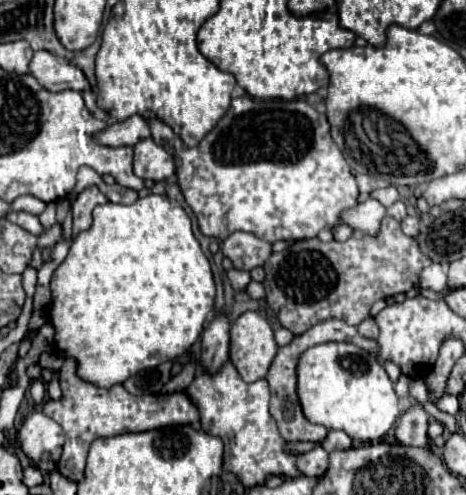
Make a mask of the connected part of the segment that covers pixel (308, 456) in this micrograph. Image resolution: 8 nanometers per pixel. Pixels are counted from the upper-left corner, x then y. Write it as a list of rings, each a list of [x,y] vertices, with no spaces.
[[[316,447],[314,451],[300,455],[298,469],[302,471],[302,475],[308,475],[308,477],[324,475],[328,469],[328,453],[322,447]]]

